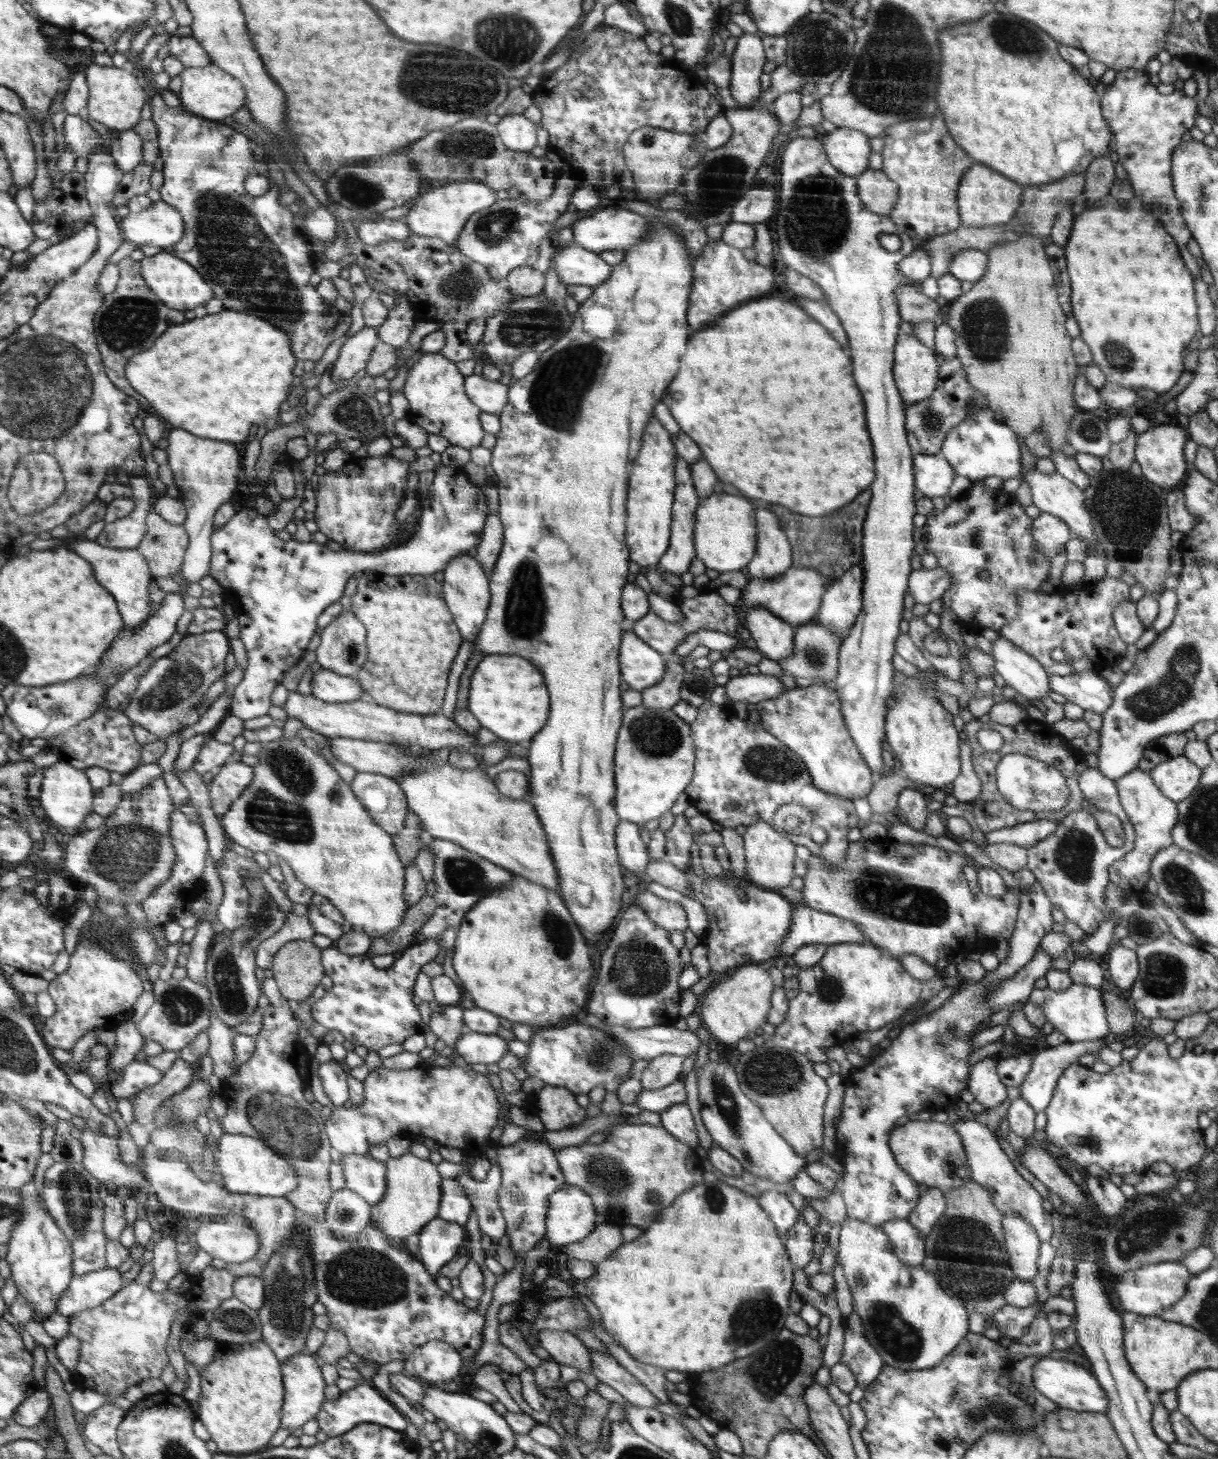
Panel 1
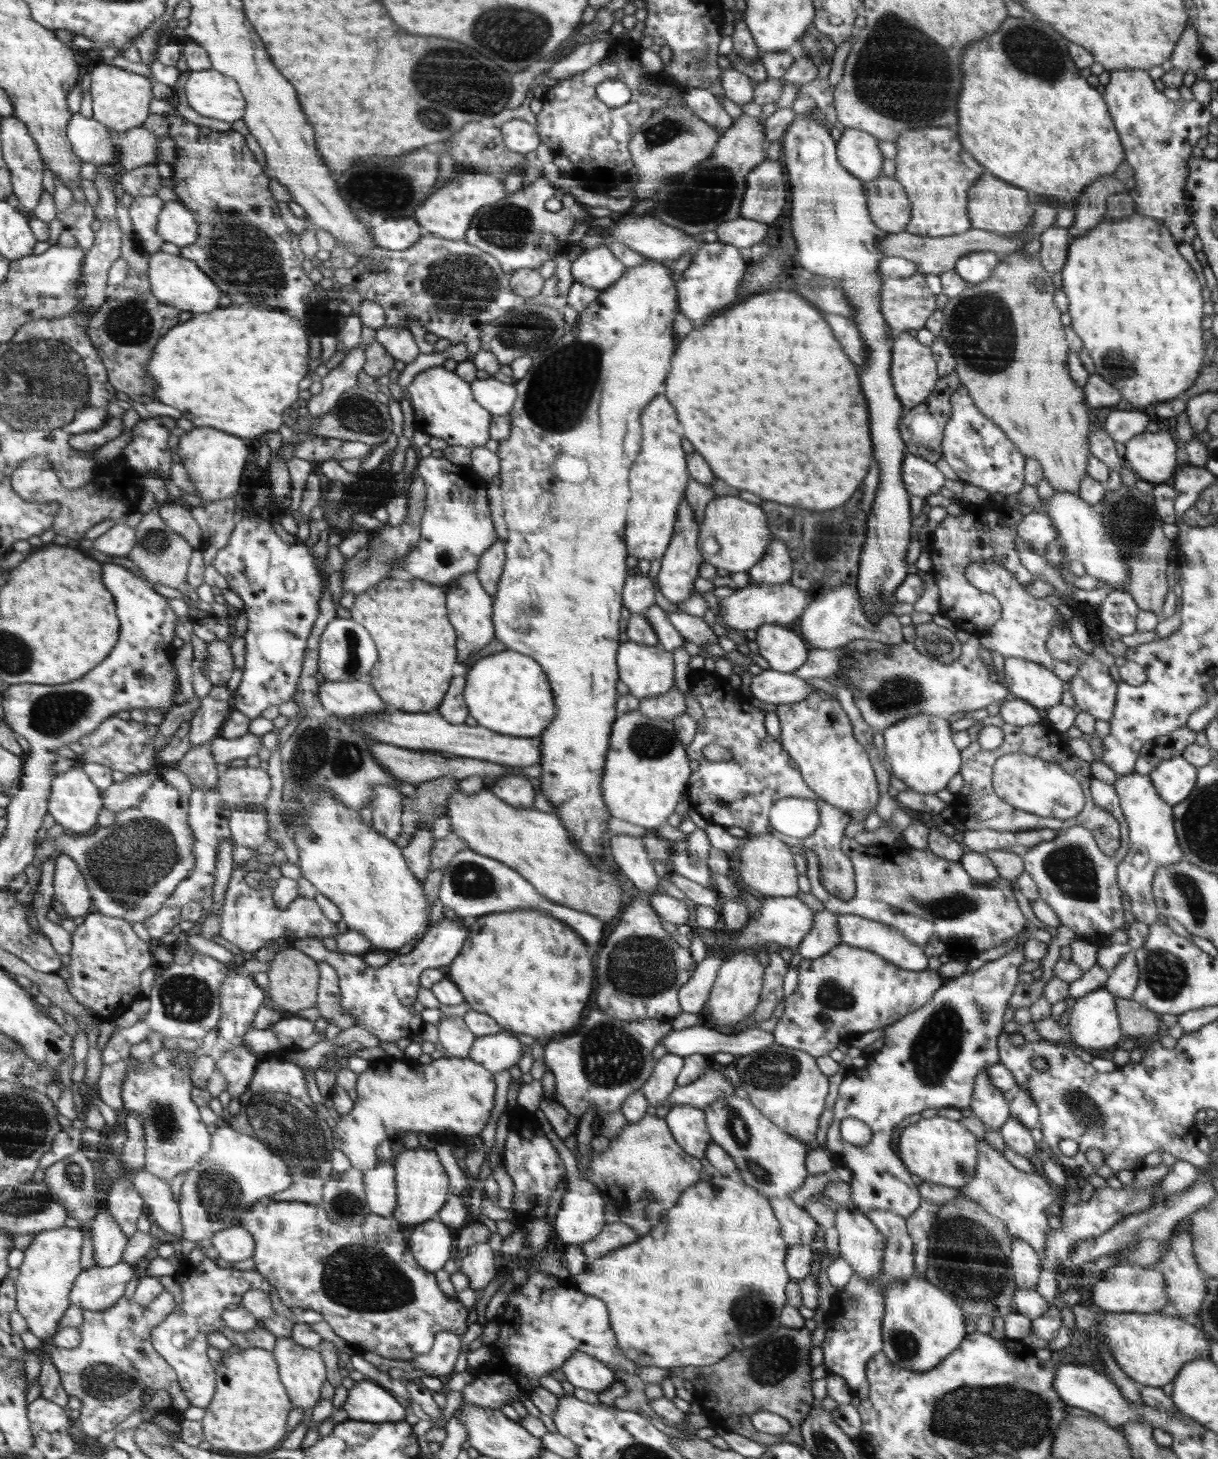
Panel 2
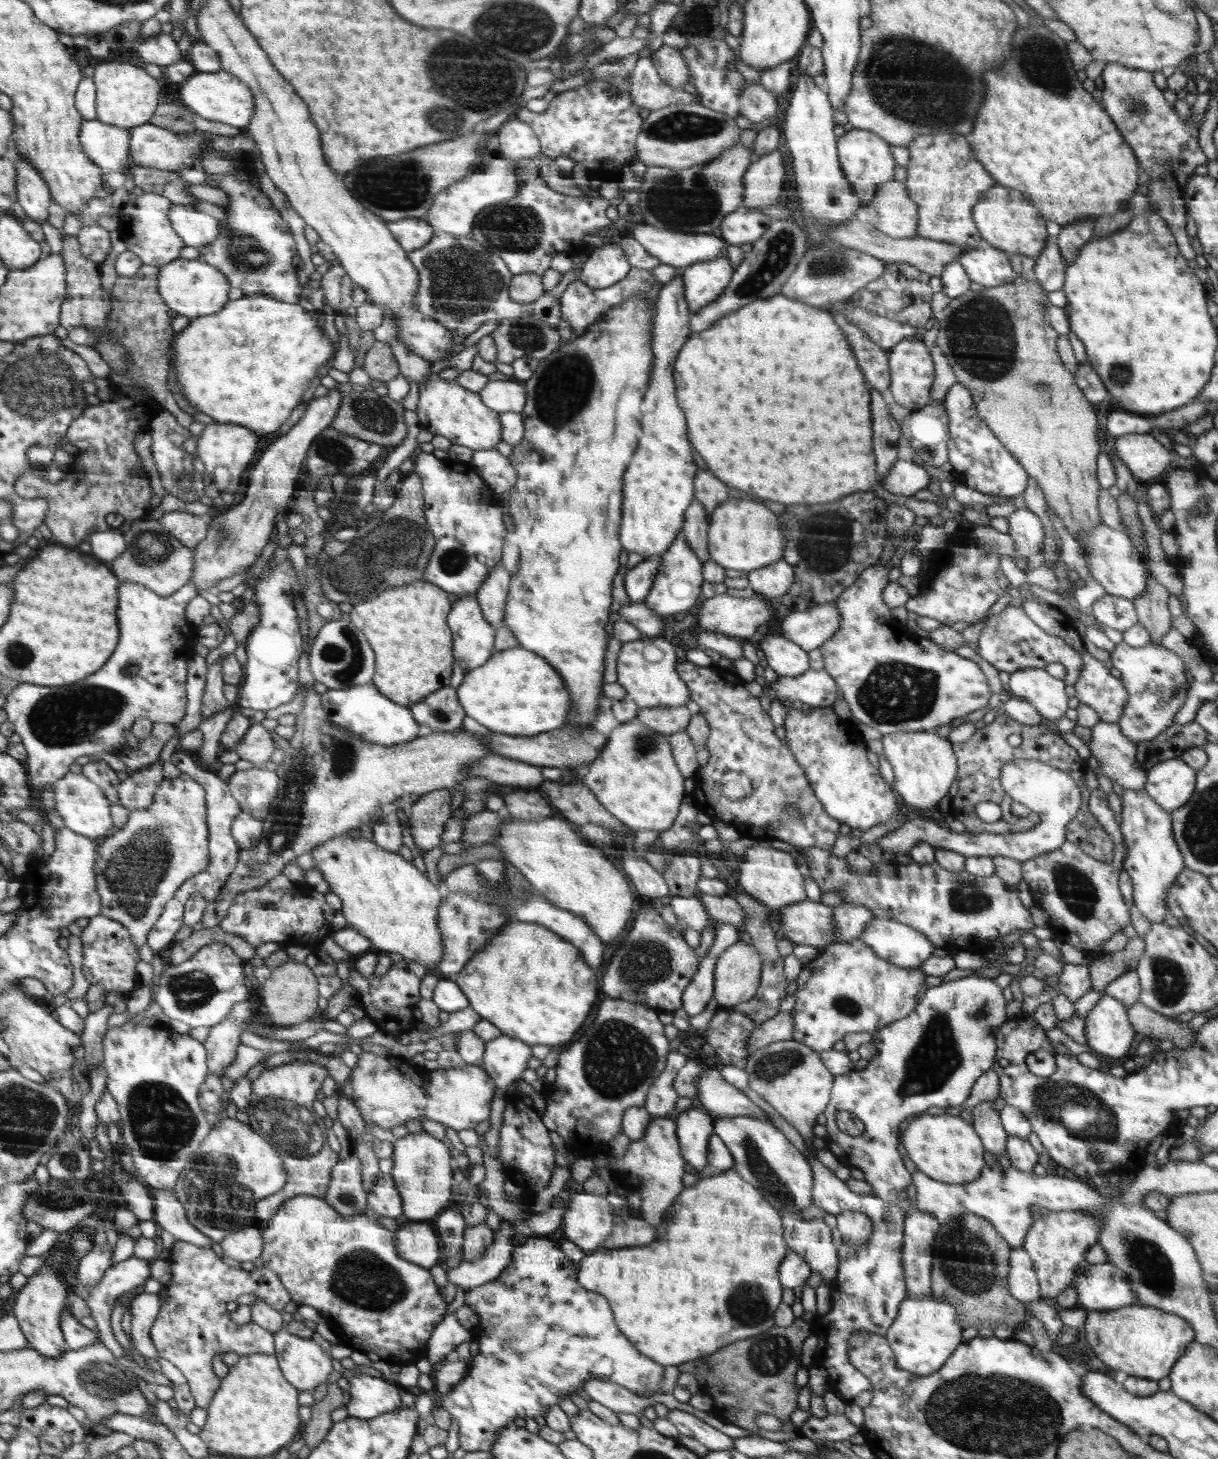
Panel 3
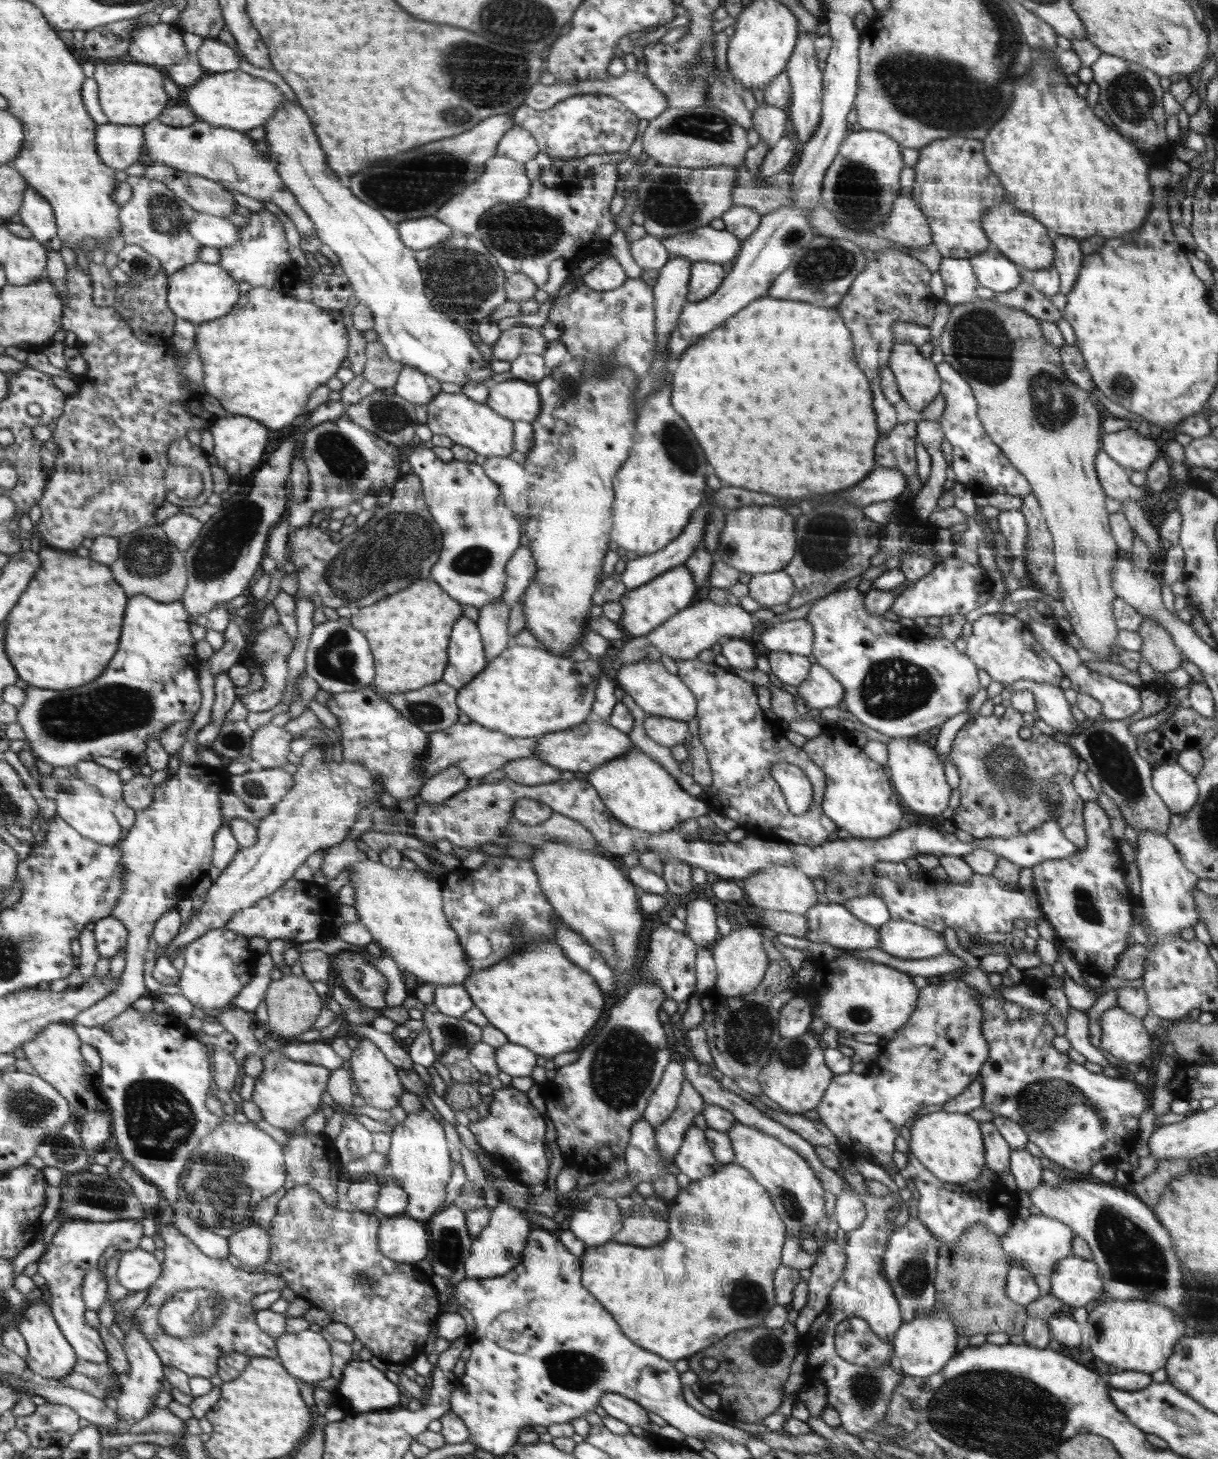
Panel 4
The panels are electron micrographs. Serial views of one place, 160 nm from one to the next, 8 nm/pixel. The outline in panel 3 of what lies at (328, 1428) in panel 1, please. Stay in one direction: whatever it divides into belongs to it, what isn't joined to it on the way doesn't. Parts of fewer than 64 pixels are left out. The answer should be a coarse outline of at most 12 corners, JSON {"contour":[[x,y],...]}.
{"contour":[[349,1376],[350,1416],[376,1419],[402,1406],[384,1377]]}

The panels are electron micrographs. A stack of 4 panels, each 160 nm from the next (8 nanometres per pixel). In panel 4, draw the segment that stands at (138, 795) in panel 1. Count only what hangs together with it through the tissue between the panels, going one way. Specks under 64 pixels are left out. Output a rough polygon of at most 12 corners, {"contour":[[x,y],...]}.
{"contour":[[180,765],[117,844],[128,929],[103,1028],[140,996],[148,936],[209,872],[225,771]]}

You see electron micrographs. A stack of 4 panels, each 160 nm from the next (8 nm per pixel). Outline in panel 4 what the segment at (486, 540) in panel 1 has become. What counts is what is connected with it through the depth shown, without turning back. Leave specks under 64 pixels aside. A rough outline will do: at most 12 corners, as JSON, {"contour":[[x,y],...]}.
{"contour":[[502,596],[479,608],[487,666],[509,644],[512,606]]}

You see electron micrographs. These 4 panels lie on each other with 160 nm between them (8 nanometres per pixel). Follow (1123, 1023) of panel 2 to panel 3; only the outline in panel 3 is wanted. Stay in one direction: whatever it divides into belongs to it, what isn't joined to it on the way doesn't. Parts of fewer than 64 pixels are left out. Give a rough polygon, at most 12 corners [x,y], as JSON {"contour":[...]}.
{"contour":[[1140,1001],[1127,1007],[1136,1033],[1167,1038],[1180,1049],[1195,1030]]}

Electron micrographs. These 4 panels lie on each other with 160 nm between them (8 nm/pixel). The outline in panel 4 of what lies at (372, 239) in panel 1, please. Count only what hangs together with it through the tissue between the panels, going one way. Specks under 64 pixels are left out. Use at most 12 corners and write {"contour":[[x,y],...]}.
{"contour":[[436,216],[399,224],[401,240],[415,251],[453,236]]}

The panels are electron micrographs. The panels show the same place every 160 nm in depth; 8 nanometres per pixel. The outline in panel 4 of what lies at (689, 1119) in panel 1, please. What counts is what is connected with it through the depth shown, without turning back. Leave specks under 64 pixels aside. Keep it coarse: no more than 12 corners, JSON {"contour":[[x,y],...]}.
{"contour":[[686,1131],[675,1164],[691,1182],[722,1166],[705,1132]]}

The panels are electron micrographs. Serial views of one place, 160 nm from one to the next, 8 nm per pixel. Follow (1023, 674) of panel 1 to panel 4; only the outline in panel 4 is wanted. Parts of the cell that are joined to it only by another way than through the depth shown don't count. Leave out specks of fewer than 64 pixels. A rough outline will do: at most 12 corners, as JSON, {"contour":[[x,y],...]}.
{"contour":[[1019,679],[1011,691],[1028,691],[1048,726],[1069,734],[1078,728],[1060,687]]}

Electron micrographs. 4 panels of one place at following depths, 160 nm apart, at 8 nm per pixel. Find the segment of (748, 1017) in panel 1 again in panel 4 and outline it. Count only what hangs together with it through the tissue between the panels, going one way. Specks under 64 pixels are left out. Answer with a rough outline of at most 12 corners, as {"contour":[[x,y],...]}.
{"contour":[[742,924],[712,946],[724,997],[752,992],[768,969],[762,934]]}

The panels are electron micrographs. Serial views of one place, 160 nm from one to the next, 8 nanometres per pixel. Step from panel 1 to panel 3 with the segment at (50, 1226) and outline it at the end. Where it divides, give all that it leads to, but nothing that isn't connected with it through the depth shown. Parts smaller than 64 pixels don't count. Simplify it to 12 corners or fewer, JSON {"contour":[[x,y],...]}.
{"contour":[[54,1246],[11,1308],[29,1344],[68,1350],[63,1316],[73,1246]]}

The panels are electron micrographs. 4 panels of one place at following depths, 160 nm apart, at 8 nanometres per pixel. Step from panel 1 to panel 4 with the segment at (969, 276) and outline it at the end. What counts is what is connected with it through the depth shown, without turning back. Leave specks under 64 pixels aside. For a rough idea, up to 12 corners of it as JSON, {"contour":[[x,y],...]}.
{"contour":[[994,246],[969,262],[979,285],[1012,291],[1020,266]]}

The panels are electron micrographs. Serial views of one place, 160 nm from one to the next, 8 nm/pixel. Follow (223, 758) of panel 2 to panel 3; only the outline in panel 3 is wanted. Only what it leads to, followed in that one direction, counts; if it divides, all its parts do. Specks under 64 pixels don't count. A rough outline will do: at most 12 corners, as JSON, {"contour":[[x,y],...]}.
{"contour":[[262,724],[248,728],[234,752],[264,767],[276,750]]}

